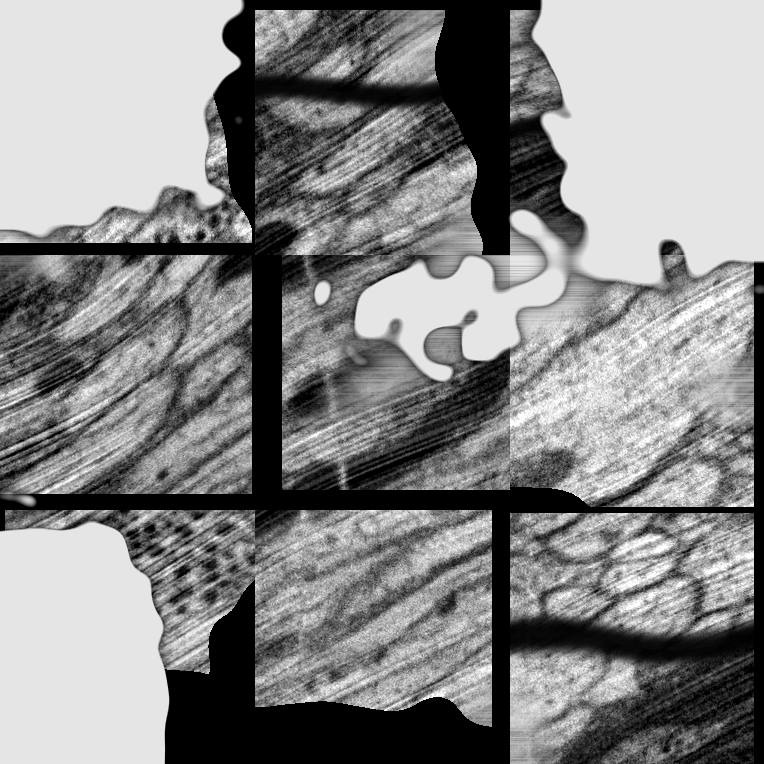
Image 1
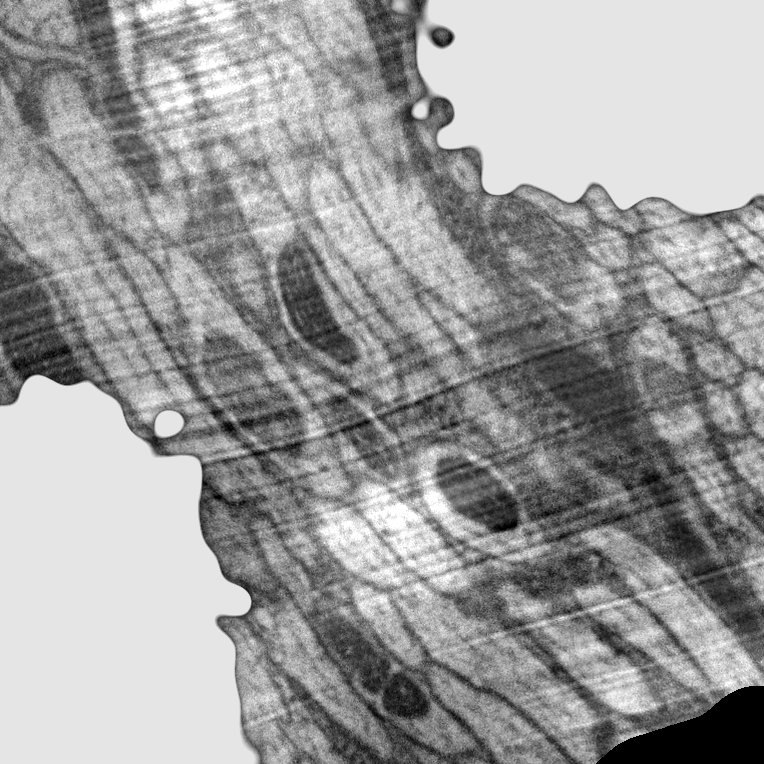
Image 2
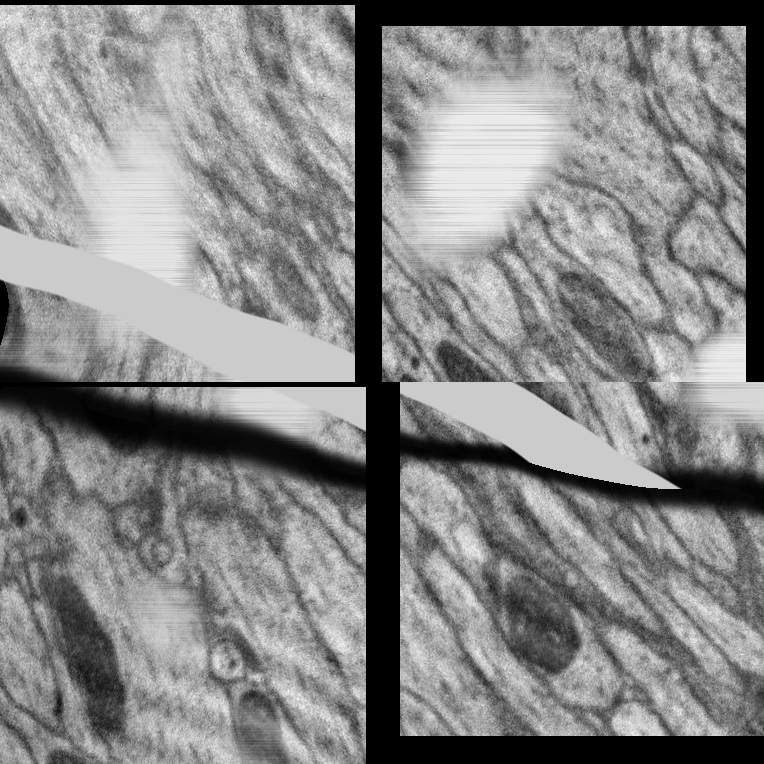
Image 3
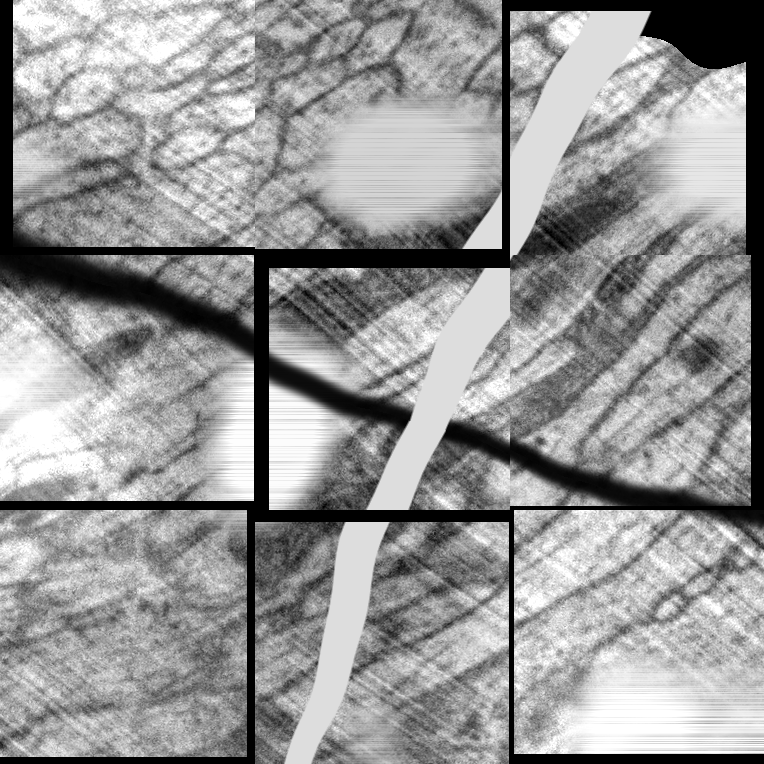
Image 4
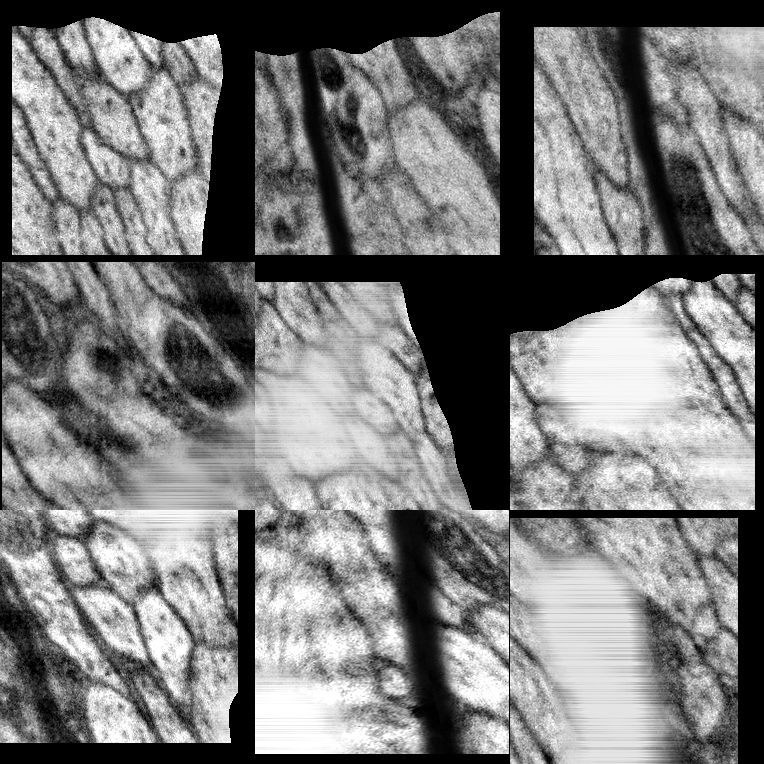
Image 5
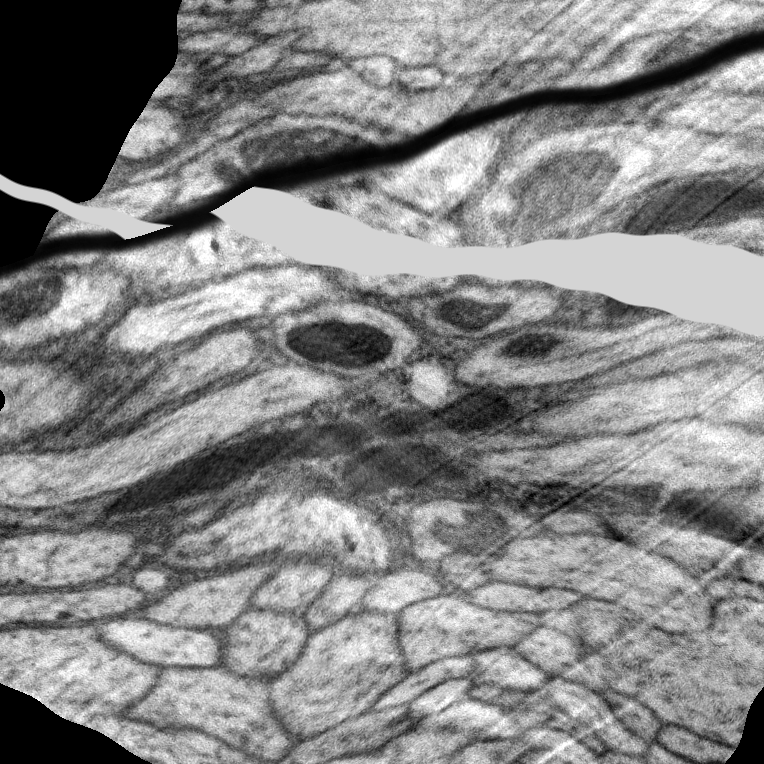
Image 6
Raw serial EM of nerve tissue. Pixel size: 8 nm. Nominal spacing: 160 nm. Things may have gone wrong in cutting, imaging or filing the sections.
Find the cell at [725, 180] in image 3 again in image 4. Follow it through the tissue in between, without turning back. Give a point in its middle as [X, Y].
[231, 112]

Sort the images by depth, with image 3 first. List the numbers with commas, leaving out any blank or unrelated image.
3, 4, 5, 2, 6, 1

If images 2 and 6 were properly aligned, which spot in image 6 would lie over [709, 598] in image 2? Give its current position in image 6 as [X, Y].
[79, 503]

